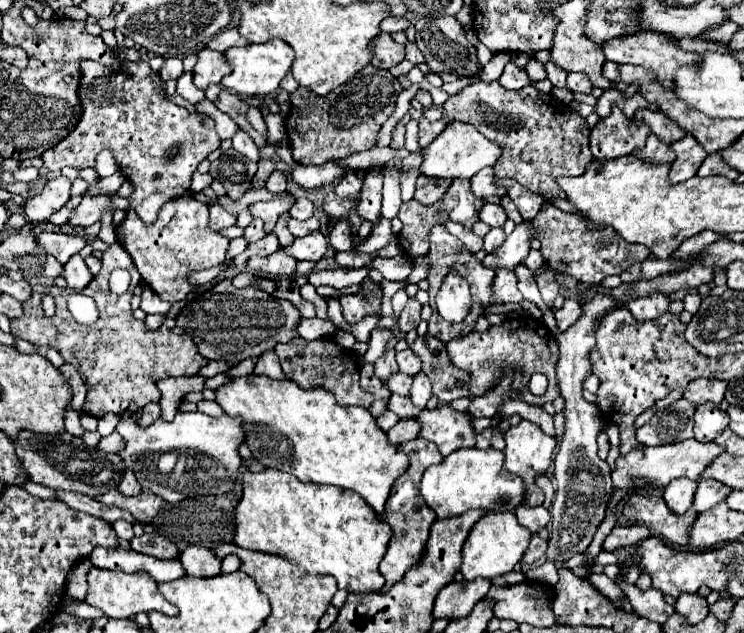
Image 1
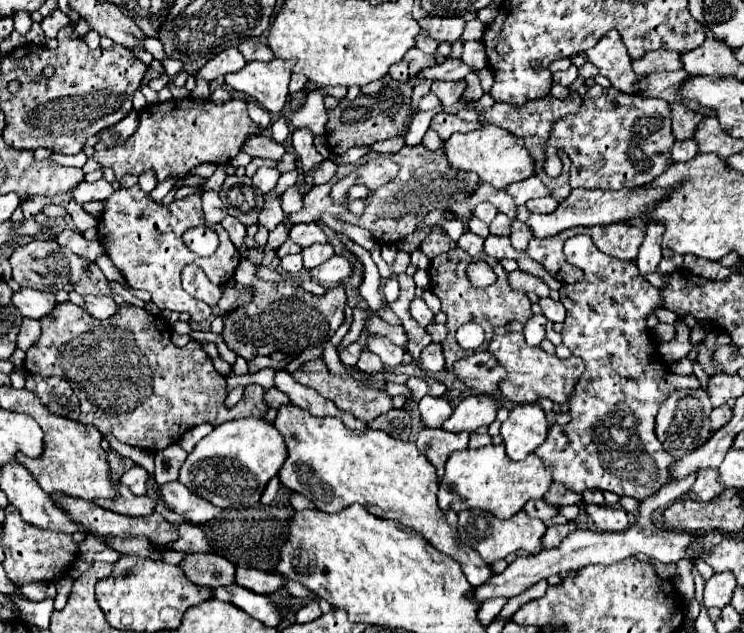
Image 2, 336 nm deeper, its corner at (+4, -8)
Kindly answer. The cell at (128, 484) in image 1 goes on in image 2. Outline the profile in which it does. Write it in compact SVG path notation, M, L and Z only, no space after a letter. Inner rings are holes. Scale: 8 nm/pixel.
M134 466L122 474L120 482L126 484L136 496L142 496L146 494L146 478L148 478L148 472L142 466Z

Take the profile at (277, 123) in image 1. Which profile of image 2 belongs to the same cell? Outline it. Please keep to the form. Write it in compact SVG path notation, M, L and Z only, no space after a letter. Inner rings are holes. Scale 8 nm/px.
M232 98L224 104L214 104L210 100L168 100L146 106L140 112L138 130L116 148L96 151L93 160L103 168L112 168L118 180L126 174L140 176L146 170L154 170L158 182L166 178L182 178L194 166L202 162L226 164L230 162L244 142L252 136L260 136L262 130L250 120L246 100ZM196 106L196 108L186 108ZM204 106L204 108L200 108Z

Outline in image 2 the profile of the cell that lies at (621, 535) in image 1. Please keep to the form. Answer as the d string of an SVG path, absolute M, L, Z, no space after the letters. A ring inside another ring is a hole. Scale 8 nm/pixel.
M590 504L586 506L586 512L600 532L624 532L628 528L628 516L622 508L604 508Z

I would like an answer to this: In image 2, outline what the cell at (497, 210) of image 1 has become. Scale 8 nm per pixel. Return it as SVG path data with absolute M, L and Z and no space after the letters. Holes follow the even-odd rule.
M484 202L484 204L478 204L476 206L476 210L474 210L474 214L476 214L476 218L480 218L482 222L486 222L486 224L490 224L494 218L496 218L496 214L498 214L498 210L492 206L492 204L488 204L488 202Z

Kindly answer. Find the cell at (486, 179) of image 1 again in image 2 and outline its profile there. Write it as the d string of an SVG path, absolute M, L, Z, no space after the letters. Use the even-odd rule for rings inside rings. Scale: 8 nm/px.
M532 176L532 178L526 178L524 182L514 182L512 186L508 186L506 190L514 202L520 206L524 204L526 200L530 198L542 198L542 196L548 196L548 188L540 182L538 176Z

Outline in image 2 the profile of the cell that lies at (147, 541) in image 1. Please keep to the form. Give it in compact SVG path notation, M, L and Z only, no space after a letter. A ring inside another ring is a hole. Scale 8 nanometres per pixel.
M188 552L180 562L186 578L200 586L228 586L234 582L234 564L218 554L194 554Z

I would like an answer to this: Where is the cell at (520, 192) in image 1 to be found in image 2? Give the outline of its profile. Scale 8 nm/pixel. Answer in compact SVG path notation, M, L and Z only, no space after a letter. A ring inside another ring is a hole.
M544 196L544 198L534 198L534 200L528 200L526 202L526 208L530 212L538 212L538 214L550 214L552 210L556 210L558 206L558 200L552 198L552 196Z

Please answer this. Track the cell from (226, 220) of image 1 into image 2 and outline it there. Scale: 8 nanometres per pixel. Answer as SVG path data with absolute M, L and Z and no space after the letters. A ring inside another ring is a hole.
M226 216L220 224L222 224L224 230L230 234L230 240L234 242L234 246L236 246L238 250L242 250L242 238L244 238L244 234L246 234L246 226L240 224L240 222L238 222L236 218L232 218L232 216Z

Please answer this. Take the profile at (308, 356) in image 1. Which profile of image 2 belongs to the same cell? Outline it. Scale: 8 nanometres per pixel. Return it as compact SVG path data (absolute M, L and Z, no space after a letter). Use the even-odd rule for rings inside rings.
M322 358L312 360L312 362L304 364L304 366L300 366L298 370L294 370L292 378L296 378L296 382L300 382L304 386L314 388L318 394L332 400L338 406L338 410L344 410L344 412L352 414L354 418L360 418L364 424L370 424L374 418L378 418L380 414L384 414L384 412L388 412L392 408L392 398L386 392L372 390L368 386L360 386L354 378L336 378L336 376L332 376L328 366L324 366Z

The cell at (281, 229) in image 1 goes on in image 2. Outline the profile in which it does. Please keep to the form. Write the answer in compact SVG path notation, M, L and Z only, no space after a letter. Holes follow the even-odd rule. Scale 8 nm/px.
M294 254L294 256L284 256L280 260L280 266L288 272L288 274L298 274L302 270L302 256Z

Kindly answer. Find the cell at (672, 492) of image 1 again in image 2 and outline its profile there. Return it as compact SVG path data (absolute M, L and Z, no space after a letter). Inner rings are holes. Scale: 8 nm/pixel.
M702 470L702 472L698 472L694 486L686 494L688 494L688 498L692 498L696 502L708 502L708 500L714 500L722 490L724 490L724 486L718 482L718 472Z

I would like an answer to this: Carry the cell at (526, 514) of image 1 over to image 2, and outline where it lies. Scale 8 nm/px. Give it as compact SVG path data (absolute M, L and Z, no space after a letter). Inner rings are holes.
M528 500L526 506L524 506L524 512L530 516L530 518L538 518L542 522L550 520L552 516L558 514L558 508L552 506L552 504L546 504L544 500Z

